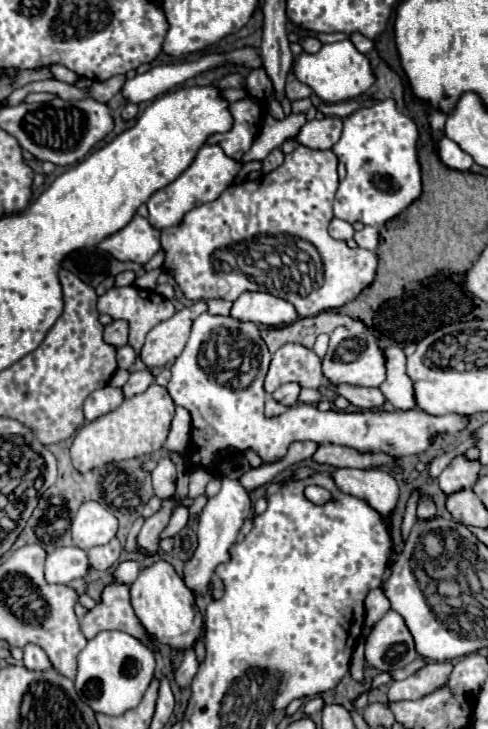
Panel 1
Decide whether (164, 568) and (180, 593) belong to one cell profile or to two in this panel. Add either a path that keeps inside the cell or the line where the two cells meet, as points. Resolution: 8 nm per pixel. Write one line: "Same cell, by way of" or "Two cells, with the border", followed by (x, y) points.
Same cell, by way of (171, 588)

